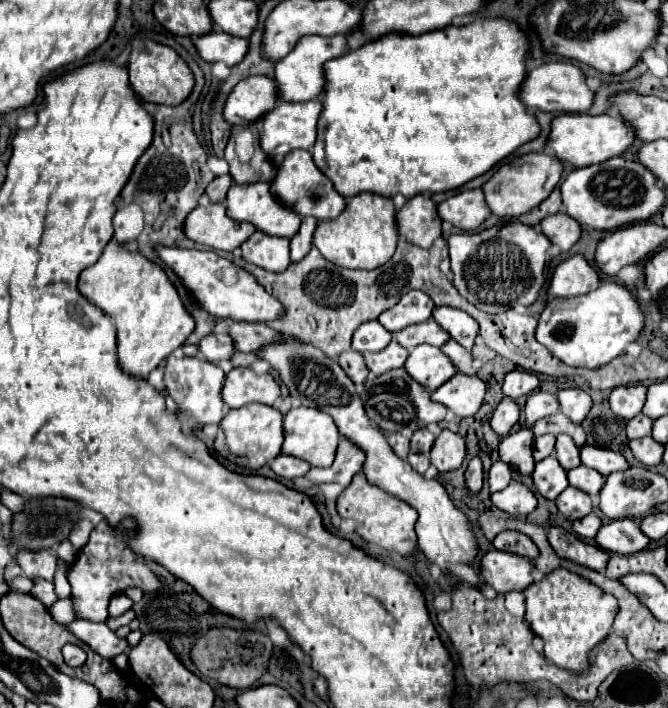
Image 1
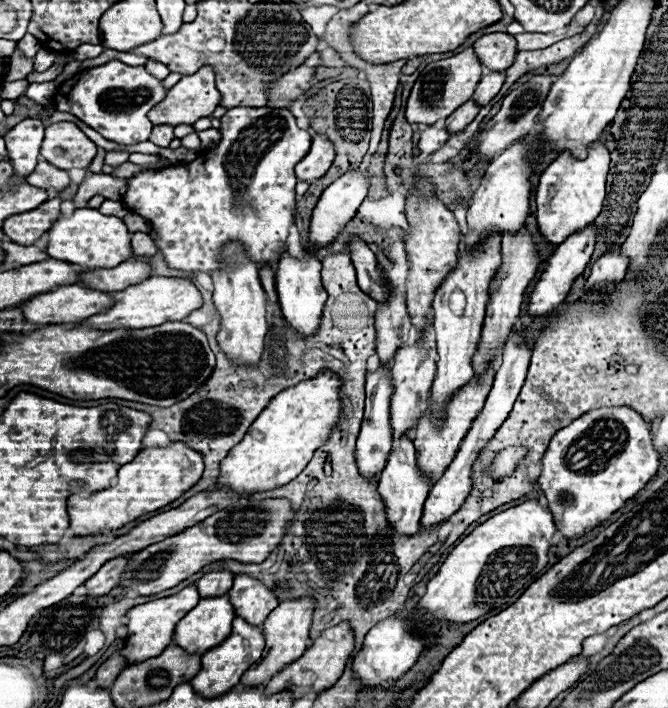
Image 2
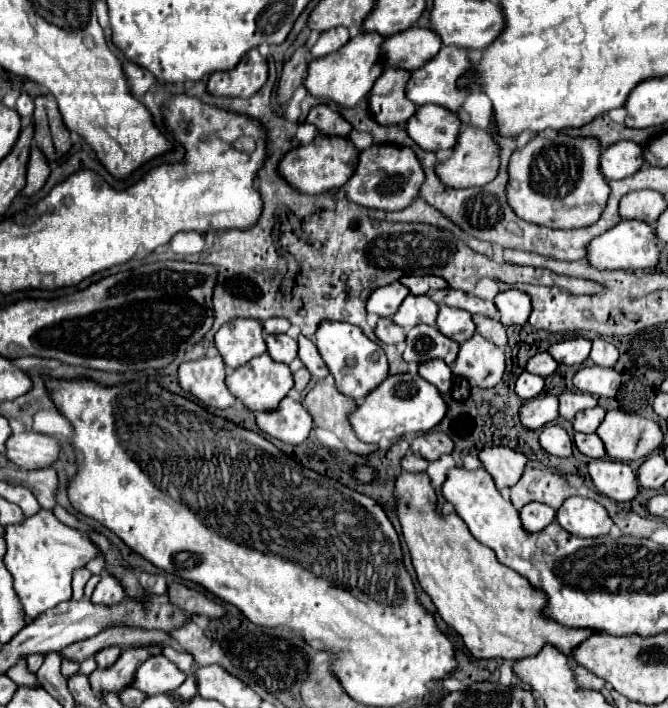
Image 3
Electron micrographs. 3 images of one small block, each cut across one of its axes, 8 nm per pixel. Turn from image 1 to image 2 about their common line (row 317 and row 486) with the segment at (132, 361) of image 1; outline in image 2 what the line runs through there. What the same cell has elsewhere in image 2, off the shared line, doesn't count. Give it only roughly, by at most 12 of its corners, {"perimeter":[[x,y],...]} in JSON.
{"perimeter":[[144,448],[110,488],[68,498],[76,536],[122,528],[180,498],[204,460]]}

